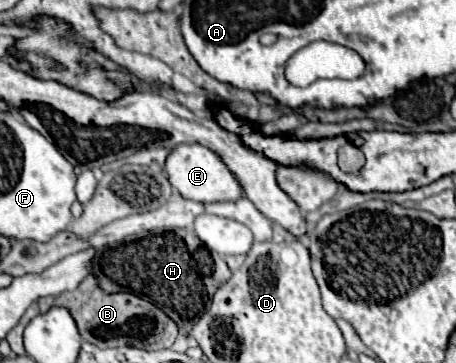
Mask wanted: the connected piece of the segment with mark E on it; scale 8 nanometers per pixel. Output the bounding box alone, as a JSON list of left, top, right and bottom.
[165,144,243,202]

